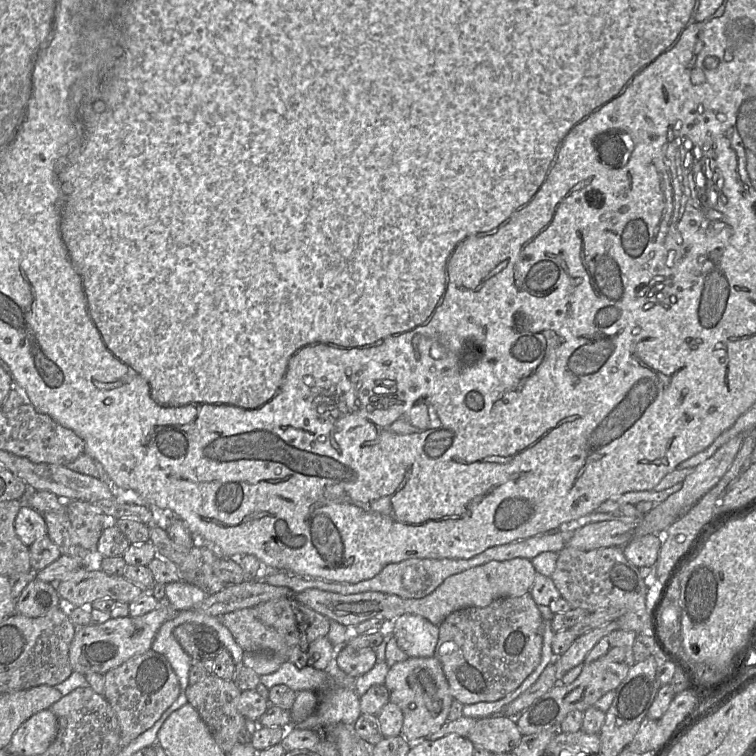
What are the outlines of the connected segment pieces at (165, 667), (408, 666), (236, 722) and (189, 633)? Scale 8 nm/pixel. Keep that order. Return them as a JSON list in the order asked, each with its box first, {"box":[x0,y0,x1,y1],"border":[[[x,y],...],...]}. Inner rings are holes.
[{"box":[104,649,180,752],"border":[[[151,649],[109,670],[104,679],[104,698],[114,710],[121,731],[118,752],[151,728],[180,694],[179,680],[169,661]]]},{"box":[385,657,453,743],"border":[[[409,657],[397,662],[388,670],[385,686],[389,699],[403,713],[402,735],[409,743],[428,738],[447,722],[453,696],[439,659],[431,657]]]},{"box":[185,674,245,753],"border":[[[212,674],[185,691],[187,702],[199,713],[219,748],[228,753],[237,742],[245,742],[245,718],[238,711],[241,690],[233,680],[223,680]]]},{"box":[173,623,224,662],"border":[[[184,623],[173,634],[193,662],[213,660],[224,648],[216,631],[208,626]]]}]

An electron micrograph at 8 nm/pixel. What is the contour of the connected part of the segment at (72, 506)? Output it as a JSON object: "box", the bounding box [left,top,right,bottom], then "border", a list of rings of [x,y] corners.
{"box":[65,500,103,549],"border":[[[65,500],[71,526],[78,537],[78,543],[85,549],[97,548],[103,532],[103,515],[93,503],[80,500]]]}

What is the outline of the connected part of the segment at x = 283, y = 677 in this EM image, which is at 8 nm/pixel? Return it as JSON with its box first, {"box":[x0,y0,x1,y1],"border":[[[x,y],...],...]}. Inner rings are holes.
{"box":[260,661,362,732],"border":[[[284,661],[277,671],[260,676],[260,684],[268,689],[276,685],[285,685],[296,693],[308,690],[315,692],[319,696],[320,702],[316,711],[303,722],[294,725],[295,728],[327,732],[327,729],[337,724],[353,726],[362,714],[360,697],[355,690],[337,686],[325,670],[318,670],[308,665],[297,668],[289,661]]]}

